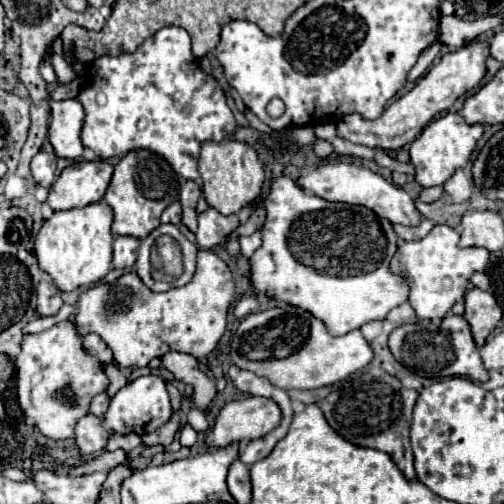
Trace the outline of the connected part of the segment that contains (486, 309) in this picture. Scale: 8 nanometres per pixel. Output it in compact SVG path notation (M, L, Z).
M470 289L466 293L466 313L464 319L472 327L472 337L478 347L484 345L486 337L494 331L498 321L502 319L502 311L492 293Z

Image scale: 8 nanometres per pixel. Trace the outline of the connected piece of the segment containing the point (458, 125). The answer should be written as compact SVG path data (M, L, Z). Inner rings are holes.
M446 113L444 117L430 121L430 125L426 125L420 137L410 145L410 161L416 167L416 183L422 187L444 185L456 169L468 163L482 133L484 129L480 123L468 125L460 113Z

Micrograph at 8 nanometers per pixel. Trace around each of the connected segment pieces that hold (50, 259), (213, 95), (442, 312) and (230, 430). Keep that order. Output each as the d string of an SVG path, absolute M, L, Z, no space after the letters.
M106 201L86 205L82 209L56 211L44 221L34 241L34 253L40 269L46 271L60 291L72 291L76 287L90 287L98 283L112 269L112 243L110 233L112 209Z
M170 25L148 37L134 53L124 53L118 57L102 55L96 57L82 75L84 85L76 97L86 111L84 129L82 129L82 145L92 149L98 157L124 157L134 149L148 149L166 161L170 161L172 169L184 177L192 179L196 185L202 185L198 173L198 155L204 141L218 143L228 133L234 133L236 121L226 103L226 95L218 81L202 71L200 59L192 55L190 35L186 29Z
M436 225L424 239L400 243L396 255L392 257L390 271L404 277L410 285L408 303L418 319L442 319L468 291L472 273L486 269L488 257L490 251L484 247L458 247L458 233L448 225Z
M244 397L226 403L218 417L216 427L206 433L206 443L226 447L238 441L250 441L266 435L280 425L280 407L266 397Z

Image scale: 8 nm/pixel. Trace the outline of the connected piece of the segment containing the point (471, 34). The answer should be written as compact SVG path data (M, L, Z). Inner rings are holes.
M456 15L442 17L440 29L438 29L438 41L458 49L458 47L462 47L462 43L474 41L480 33L496 29L500 23L502 23L502 17L498 17L498 15L486 15L476 21L464 21Z

